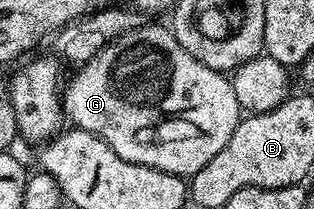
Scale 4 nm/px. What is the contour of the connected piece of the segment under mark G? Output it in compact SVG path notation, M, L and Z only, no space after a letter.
M145 23L139 25L136 29L131 29L129 33L124 33L120 37L116 37L113 41L97 49L84 64L77 68L76 74L72 77L72 82L67 82L66 88L62 93L62 113L65 118L72 120L71 124L78 129L85 129L86 132L92 133L113 149L122 159L126 159L130 163L138 163L146 167L154 167L158 171L166 171L173 173L176 177L185 179L191 178L192 174L199 171L206 165L226 145L230 139L230 135L236 130L236 125L242 120L242 110L238 99L232 90L232 84L229 78L225 76L221 70L206 67L206 63L202 63L198 59L194 59L194 55L190 55L190 51L186 51L178 43L178 39L172 34L171 28L160 25L151 25Z

